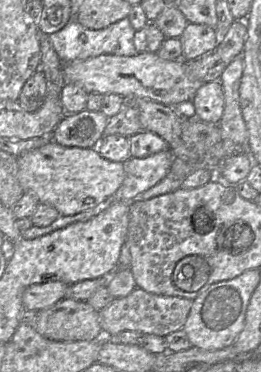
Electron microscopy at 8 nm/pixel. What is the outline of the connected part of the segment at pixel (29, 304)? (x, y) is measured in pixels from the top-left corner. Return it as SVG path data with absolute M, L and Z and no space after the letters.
M61 281L30 285L22 296L23 306L25 310L42 311L64 299L67 288Z

